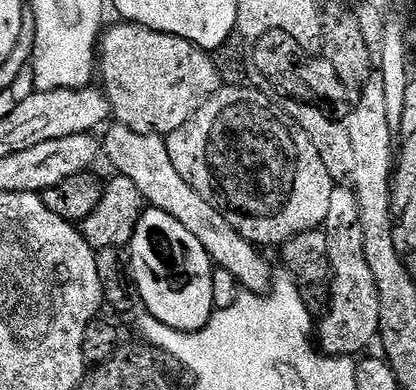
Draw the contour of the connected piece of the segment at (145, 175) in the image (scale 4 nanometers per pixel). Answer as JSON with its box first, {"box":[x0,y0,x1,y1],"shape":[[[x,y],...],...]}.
{"box":[102,123,274,293],"shape":[[[113,123],[108,130],[104,140],[102,136],[102,152],[105,157],[108,155],[109,162],[116,167],[115,171],[130,178],[130,182],[134,182],[134,186],[142,190],[145,201],[151,207],[170,214],[170,218],[178,218],[178,222],[182,222],[182,226],[186,226],[186,230],[190,230],[190,234],[194,234],[194,238],[202,242],[213,265],[230,270],[245,293],[267,293],[272,287],[274,271],[264,261],[264,256],[260,253],[263,251],[242,238],[242,234],[238,234],[238,230],[234,230],[234,226],[230,226],[230,222],[226,222],[226,218],[222,218],[222,214],[218,214],[218,210],[214,210],[214,206],[210,206],[210,202],[206,202],[206,198],[202,198],[202,194],[198,194],[198,190],[194,190],[190,182],[186,182],[182,174],[178,174],[178,170],[174,170],[167,139],[163,136],[138,134],[125,124]]]}

